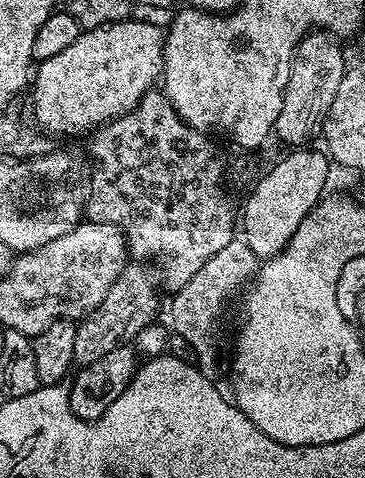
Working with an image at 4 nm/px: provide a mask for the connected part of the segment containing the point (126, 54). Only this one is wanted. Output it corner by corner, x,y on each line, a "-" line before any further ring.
131,17
124,22
84,29
75,44
54,57
41,60
36,67
30,94
35,124
52,135
91,132
105,123
126,115
161,80
164,63
165,32
148,21

